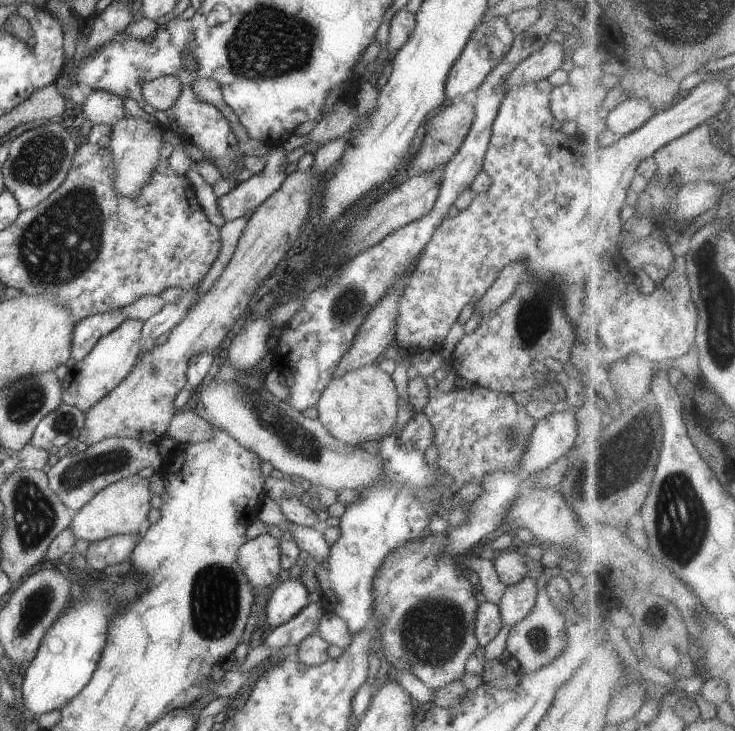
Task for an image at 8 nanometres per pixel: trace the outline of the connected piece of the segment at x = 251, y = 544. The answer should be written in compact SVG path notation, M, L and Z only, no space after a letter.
M265 533L257 536L254 539L247 540L237 550L237 562L240 563L241 569L248 577L249 584L253 586L253 593L255 588L268 588L271 584L278 583L276 576L280 574L281 566L281 542L279 542L270 533Z

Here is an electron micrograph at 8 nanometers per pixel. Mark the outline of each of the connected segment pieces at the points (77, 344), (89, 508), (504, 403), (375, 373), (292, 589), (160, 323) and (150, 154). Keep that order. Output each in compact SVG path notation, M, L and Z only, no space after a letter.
M116 310L78 320L71 334L71 357L77 361L82 360L90 354L97 340L121 325L124 319L128 318L120 310Z
M134 475L102 489L84 508L76 512L70 526L78 539L83 538L88 543L95 543L114 535L138 535L144 533L150 526L147 521L150 498L153 492L145 478Z
M476 385L471 389L452 389L440 392L437 389L429 391L429 400L422 412L433 426L433 444L438 450L438 466L442 472L449 474L453 480L454 489L461 489L465 484L475 482L481 484L486 475L500 469L512 471L522 462L530 435L537 421L530 416L526 405L514 401L511 393L501 393L486 387Z
M376 363L330 379L316 403L316 410L318 420L334 438L358 447L363 442L378 442L393 432L398 404L392 377Z
M286 580L277 584L266 604L267 624L271 629L294 618L310 604L308 590L300 580Z
M199 283L192 290L188 291L177 303L167 303L160 312L151 316L143 322L141 328L140 346L138 358L142 358L148 351L151 351L156 344L156 338L164 332L170 332L177 324L182 322L186 316L190 305L194 300L194 293L199 287Z
M128 115L119 120L111 130L109 149L113 156L113 163L117 170L114 188L126 198L133 197L148 182L150 175L158 166L160 148L162 148L162 135L164 129L157 122L148 122L141 117Z

